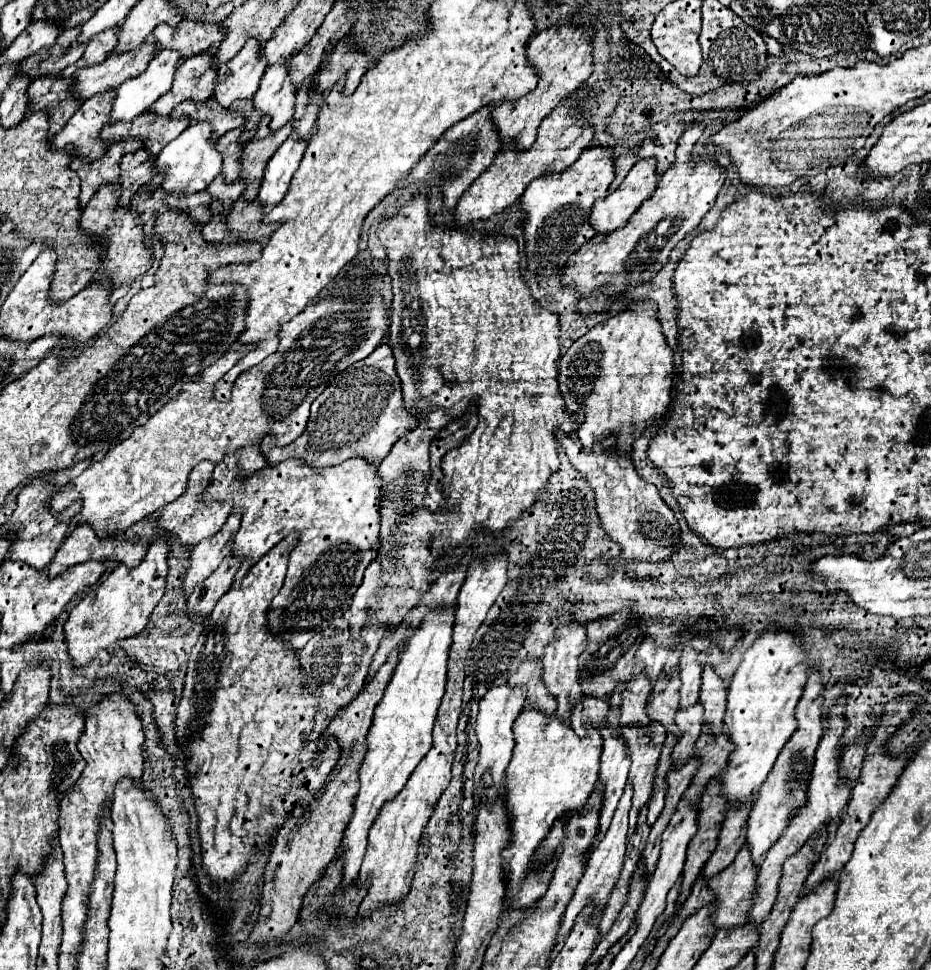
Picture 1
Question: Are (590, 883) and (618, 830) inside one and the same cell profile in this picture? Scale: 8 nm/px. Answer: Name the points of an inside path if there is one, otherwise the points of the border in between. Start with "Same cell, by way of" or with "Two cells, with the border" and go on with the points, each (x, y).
Same cell, by way of (596, 881), (608, 861)

